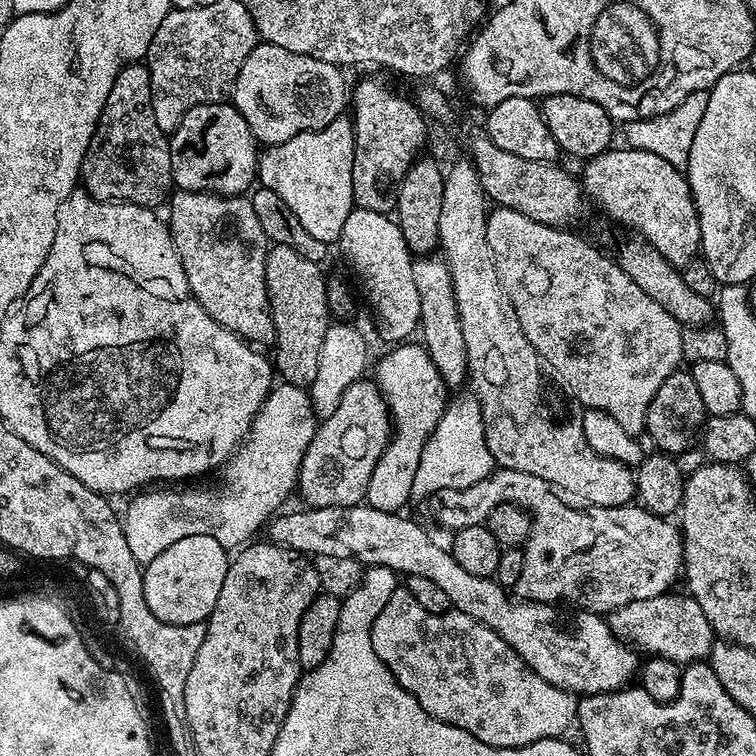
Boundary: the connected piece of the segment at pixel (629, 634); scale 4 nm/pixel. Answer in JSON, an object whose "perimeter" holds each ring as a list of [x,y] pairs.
{"perimeter":[[[667,592],[655,598],[627,603],[609,613],[607,622],[621,640],[631,642],[642,650],[646,648],[651,655],[679,664],[703,661],[712,650],[715,632],[691,595],[674,593]]]}

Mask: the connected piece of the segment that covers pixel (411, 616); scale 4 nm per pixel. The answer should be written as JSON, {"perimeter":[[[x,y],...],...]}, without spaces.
{"perimeter":[[[398,586],[394,590],[394,594],[390,594],[390,602],[386,602],[386,606],[382,606],[382,614],[378,614],[378,618],[374,618],[372,623],[372,641],[374,642],[374,650],[378,654],[378,658],[382,658],[382,662],[386,662],[386,666],[404,689],[410,694],[414,694],[414,698],[418,698],[422,710],[426,710],[431,716],[446,722],[450,726],[458,726],[458,730],[466,730],[466,734],[474,734],[474,738],[478,738],[478,742],[486,742],[486,746],[521,748],[527,744],[538,742],[542,738],[550,738],[551,736],[560,738],[565,735],[564,731],[571,724],[573,727],[575,723],[576,708],[579,701],[573,693],[562,690],[558,686],[543,680],[492,628],[487,628],[485,624],[479,624],[474,618],[470,618],[466,614],[455,610],[444,612],[441,616],[430,614],[430,610],[426,610],[414,599],[414,594],[410,594],[407,587]]]}

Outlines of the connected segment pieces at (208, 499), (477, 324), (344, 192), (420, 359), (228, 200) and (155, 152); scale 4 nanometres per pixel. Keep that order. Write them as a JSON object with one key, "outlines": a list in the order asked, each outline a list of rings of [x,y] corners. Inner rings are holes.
{"outlines":[[[[282,382],[275,385],[252,420],[244,443],[223,465],[222,490],[211,493],[202,490],[144,490],[129,499],[133,500],[122,512],[122,523],[130,554],[134,554],[137,564],[149,564],[174,542],[195,534],[214,538],[226,550],[247,545],[255,537],[254,532],[259,527],[261,529],[281,509],[279,507],[290,492],[295,491],[302,458],[317,427],[311,395],[293,384]]],[[[487,215],[481,216],[456,216],[452,220],[450,232],[452,234],[452,248],[442,252],[442,258],[448,263],[450,278],[454,282],[454,292],[458,302],[458,318],[462,322],[462,335],[466,341],[466,358],[468,359],[468,380],[472,384],[474,395],[480,403],[480,409],[484,415],[484,433],[486,434],[488,449],[492,454],[492,459],[501,468],[513,468],[522,470],[522,474],[534,474],[534,478],[546,478],[552,487],[557,490],[568,488],[569,497],[577,496],[577,501],[585,505],[597,504],[598,506],[622,506],[623,504],[633,503],[636,496],[636,474],[631,467],[616,461],[614,458],[603,457],[602,454],[596,453],[586,442],[586,436],[583,433],[583,422],[580,418],[574,420],[564,420],[559,424],[554,417],[548,413],[548,408],[544,405],[544,376],[540,373],[542,361],[540,355],[530,346],[530,338],[522,334],[522,325],[518,323],[518,314],[514,314],[514,306],[510,306],[510,298],[506,298],[506,290],[502,290],[502,278],[498,278],[498,266],[494,266],[494,250],[490,250],[490,242],[486,238],[486,226],[488,225]]],[[[347,115],[334,118],[330,126],[317,132],[303,132],[285,144],[265,147],[258,156],[258,180],[278,194],[302,222],[302,227],[326,245],[339,241],[342,226],[354,207],[352,203],[352,167],[354,166],[354,130]]],[[[400,342],[389,347],[392,349],[377,362],[374,375],[374,383],[392,413],[394,431],[382,458],[378,458],[378,466],[374,466],[374,474],[370,474],[366,503],[369,508],[387,512],[400,512],[403,504],[413,499],[411,487],[422,462],[422,450],[444,417],[444,409],[450,400],[450,389],[423,343],[412,343]]],[[[177,191],[171,197],[171,204],[172,209],[169,210],[168,216],[166,215],[168,232],[178,250],[182,270],[186,270],[186,282],[194,294],[197,305],[204,313],[210,314],[214,322],[226,326],[226,330],[230,330],[236,336],[241,336],[253,345],[275,345],[274,318],[266,290],[266,258],[270,242],[261,224],[258,223],[258,214],[254,214],[251,199],[244,194],[218,196],[214,192]]],[[[144,62],[127,64],[118,74],[98,118],[94,138],[82,158],[79,183],[83,191],[109,202],[140,204],[155,209],[173,191],[169,137],[154,118],[150,74]],[[169,191],[169,192],[168,192]]]]}

